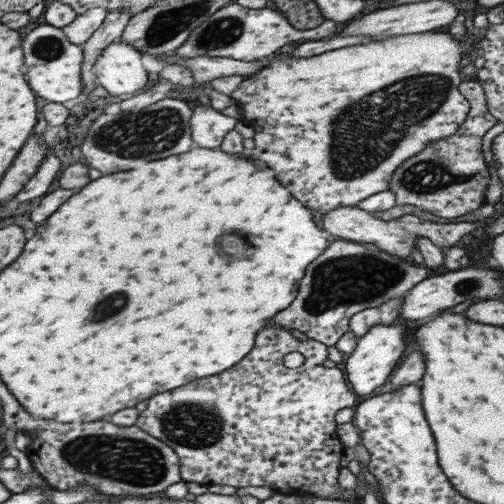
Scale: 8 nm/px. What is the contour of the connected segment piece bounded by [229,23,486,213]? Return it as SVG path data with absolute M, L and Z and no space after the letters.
M468 23L468 29L461 41L457 40L448 28L444 28L425 33L388 37L388 40L368 42L362 46L348 46L348 48L324 52L324 54L312 56L312 58L298 58L298 60L286 60L286 62L272 60L268 66L244 78L240 86L229 96L230 103L236 104L239 110L242 110L242 122L256 128L253 136L254 149L247 152L248 156L274 168L276 178L281 185L287 186L297 200L309 210L318 210L318 212L324 213L341 206L355 206L357 202L388 189L393 173L404 160L422 152L429 142L451 137L466 120L470 105L466 97L459 91L459 84L465 79L461 71L460 60L478 46L478 41L483 38L485 31L486 29L478 29Z

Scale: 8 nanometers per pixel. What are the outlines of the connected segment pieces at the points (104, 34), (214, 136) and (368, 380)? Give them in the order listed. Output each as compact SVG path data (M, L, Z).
M121 11L108 12L103 24L94 31L94 34L83 44L83 63L81 66L81 79L83 80L83 93L90 94L96 87L92 80L96 78L93 66L101 50L106 48L112 41L119 40L124 28L131 19L131 12Z
M200 103L194 108L190 119L192 140L202 148L218 148L237 123L234 117L226 116L212 106Z
M406 324L376 325L358 339L346 364L342 365L342 370L346 370L347 382L350 382L356 395L366 396L388 380L406 348L406 332L408 332Z

